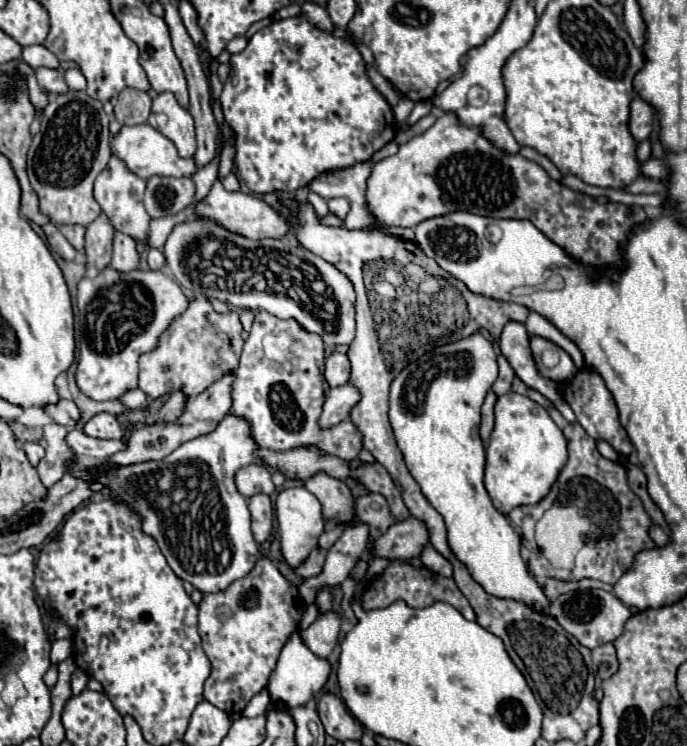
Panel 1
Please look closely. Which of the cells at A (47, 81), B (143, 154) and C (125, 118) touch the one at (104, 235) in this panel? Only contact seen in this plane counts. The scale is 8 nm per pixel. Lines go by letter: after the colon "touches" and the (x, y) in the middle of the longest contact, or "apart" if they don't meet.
A: apart
B: apart
C: apart

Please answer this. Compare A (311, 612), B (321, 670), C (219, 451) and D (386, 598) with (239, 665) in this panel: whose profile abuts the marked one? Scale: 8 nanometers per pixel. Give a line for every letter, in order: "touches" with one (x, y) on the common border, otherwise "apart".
A: touches (301, 616)
B: touches (279, 655)
C: touches (234, 580)
D: apart

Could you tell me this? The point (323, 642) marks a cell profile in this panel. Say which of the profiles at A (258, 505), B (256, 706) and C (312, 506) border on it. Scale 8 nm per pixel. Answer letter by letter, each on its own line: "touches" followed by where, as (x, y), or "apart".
A: apart
B: apart
C: apart

